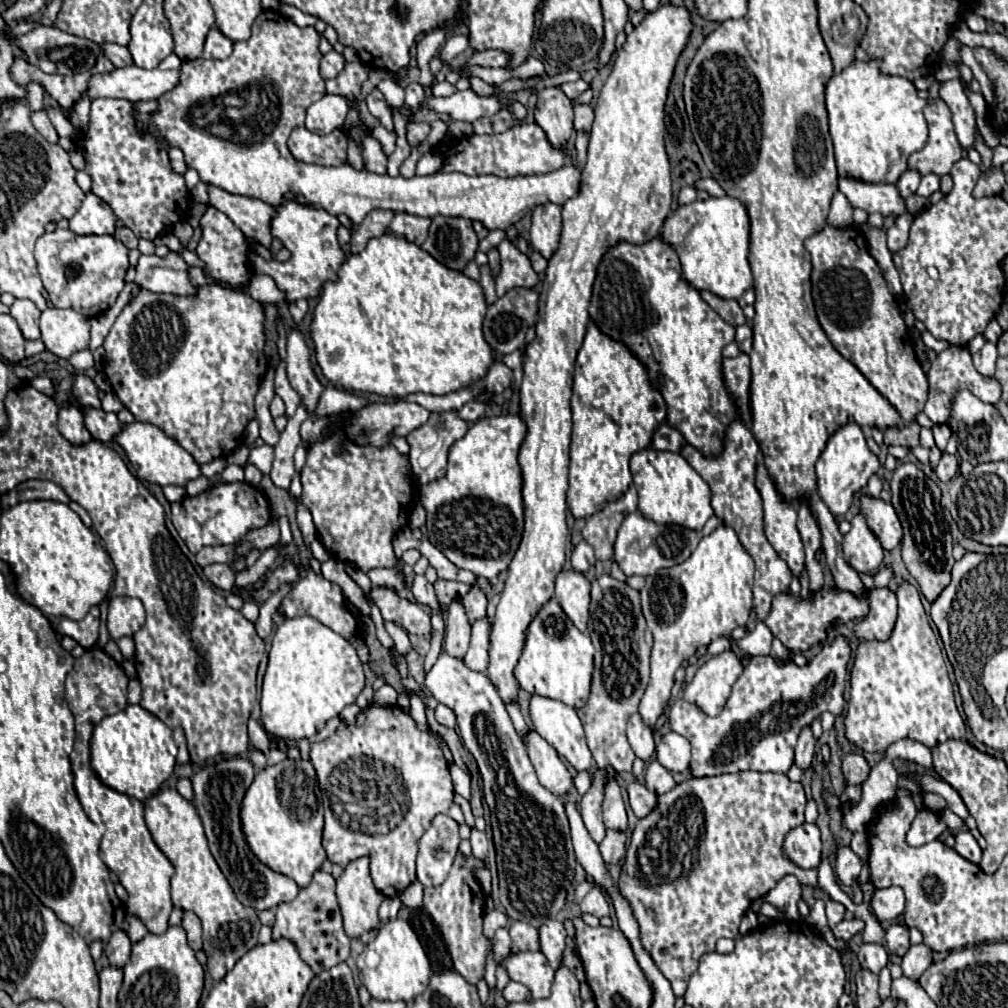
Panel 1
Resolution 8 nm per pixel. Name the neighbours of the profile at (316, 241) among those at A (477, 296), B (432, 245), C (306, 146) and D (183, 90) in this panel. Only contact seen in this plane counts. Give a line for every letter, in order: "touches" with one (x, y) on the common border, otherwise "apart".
A: touches (332, 281)
B: apart
C: apart
D: touches (305, 205)

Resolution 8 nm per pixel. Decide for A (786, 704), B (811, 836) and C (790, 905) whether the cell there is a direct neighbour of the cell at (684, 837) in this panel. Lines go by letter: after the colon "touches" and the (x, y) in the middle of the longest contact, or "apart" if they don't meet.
A: touches (738, 771)
B: touches (787, 853)
C: touches (780, 879)

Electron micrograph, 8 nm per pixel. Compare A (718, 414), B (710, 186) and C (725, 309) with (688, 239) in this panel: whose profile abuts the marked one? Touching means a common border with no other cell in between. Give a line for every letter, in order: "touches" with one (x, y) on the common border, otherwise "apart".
A: touches (679, 261)
B: touches (717, 196)
C: touches (717, 294)

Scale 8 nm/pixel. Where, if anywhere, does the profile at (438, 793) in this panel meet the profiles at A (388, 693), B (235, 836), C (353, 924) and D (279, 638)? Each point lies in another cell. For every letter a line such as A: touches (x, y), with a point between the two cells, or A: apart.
A: touches (383, 706)
B: apart
C: touches (369, 871)
D: touches (344, 708)

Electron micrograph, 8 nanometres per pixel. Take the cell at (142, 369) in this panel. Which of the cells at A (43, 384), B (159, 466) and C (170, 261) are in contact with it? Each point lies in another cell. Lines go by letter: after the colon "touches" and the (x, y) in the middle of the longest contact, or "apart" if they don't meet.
A: apart
B: touches (172, 438)
C: touches (170, 293)

